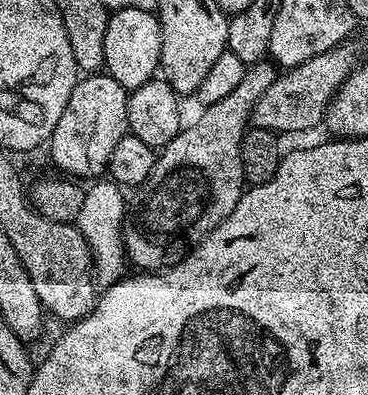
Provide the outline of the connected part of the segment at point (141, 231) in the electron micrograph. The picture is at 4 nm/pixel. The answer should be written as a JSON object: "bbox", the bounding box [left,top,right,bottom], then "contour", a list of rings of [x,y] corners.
{"bbox":[121,59,279,273],"contour":[[[268,59],[261,60],[258,64],[250,64],[243,74],[243,82],[227,94],[220,102],[208,105],[205,113],[194,124],[186,123],[181,133],[175,137],[166,148],[160,149],[155,166],[151,174],[147,174],[147,182],[143,182],[132,193],[127,204],[128,215],[125,223],[121,225],[121,237],[125,240],[127,260],[134,269],[142,273],[160,272],[180,264],[198,244],[203,243],[207,234],[235,210],[242,192],[247,185],[243,174],[243,158],[241,157],[241,143],[247,129],[250,127],[255,102],[275,82],[279,75],[278,69]]]}

